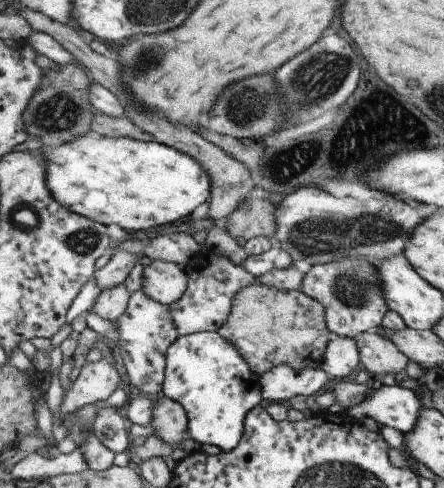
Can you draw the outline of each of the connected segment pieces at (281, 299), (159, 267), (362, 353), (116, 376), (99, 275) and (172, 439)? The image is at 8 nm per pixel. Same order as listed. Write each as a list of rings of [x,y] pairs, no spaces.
[[[258,281],[237,292],[232,315],[217,332],[236,344],[258,376],[280,365],[292,366],[296,371],[304,371],[309,366],[319,369],[315,362],[321,360],[332,337],[325,328],[324,305],[320,301],[301,290],[284,291]]]
[[[152,260],[143,267],[141,291],[161,304],[171,305],[188,291],[189,275],[186,267],[165,260]]]
[[[365,332],[354,339],[360,368],[367,373],[380,374],[389,381],[396,372],[401,372],[407,366],[408,358],[395,348],[393,342],[377,333]]]
[[[105,359],[84,364],[61,406],[63,418],[80,407],[107,400],[117,388],[123,387],[124,381],[114,363]]]
[[[127,250],[114,252],[111,262],[102,269],[96,270],[95,282],[105,292],[107,288],[123,286],[123,282],[129,278],[133,266],[143,258],[143,254],[133,254]]]
[[[163,395],[155,400],[155,414],[153,414],[153,432],[157,438],[165,440],[167,444],[175,446],[173,459],[178,462],[188,453],[183,448],[183,442],[190,437],[189,417],[187,411],[176,400]]]

